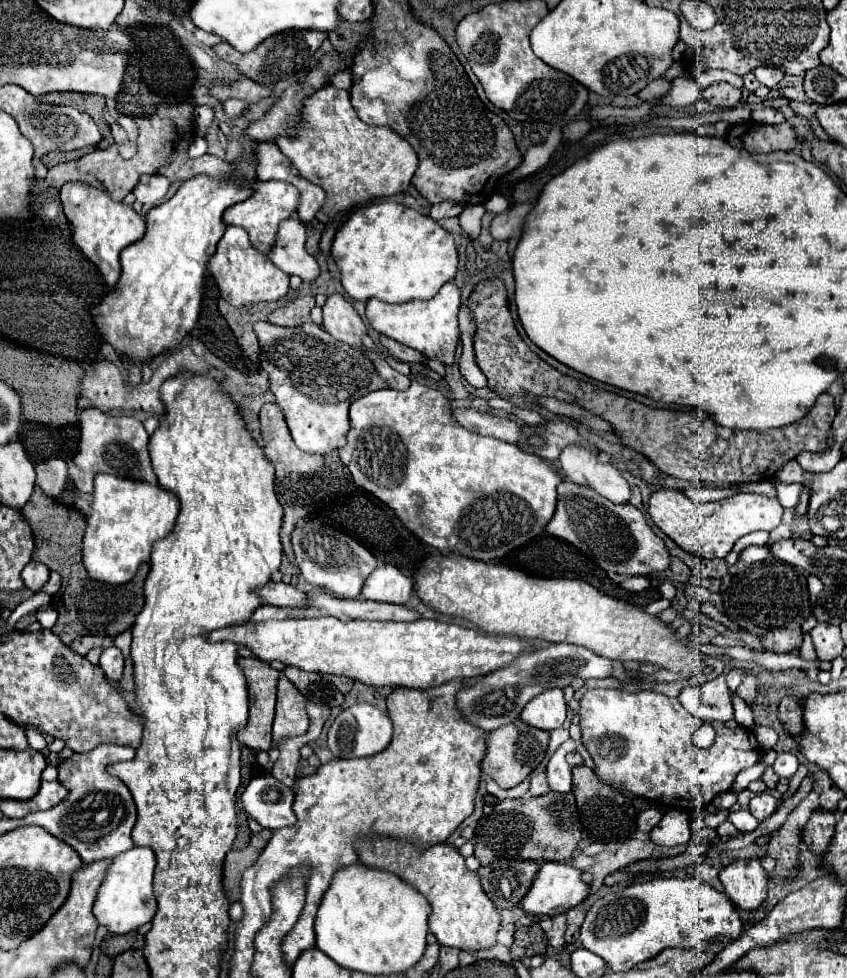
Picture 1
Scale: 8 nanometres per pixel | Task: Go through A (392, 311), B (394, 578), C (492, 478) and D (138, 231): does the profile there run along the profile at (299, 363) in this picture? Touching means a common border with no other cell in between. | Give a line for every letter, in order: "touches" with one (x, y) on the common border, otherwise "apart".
A: apart
B: apart
C: touches (348, 414)
D: apart

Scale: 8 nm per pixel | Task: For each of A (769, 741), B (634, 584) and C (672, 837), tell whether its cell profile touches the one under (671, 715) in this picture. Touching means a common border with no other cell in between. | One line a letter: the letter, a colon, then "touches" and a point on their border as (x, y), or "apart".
A: touches (756, 740)
B: apart
C: touches (680, 810)

